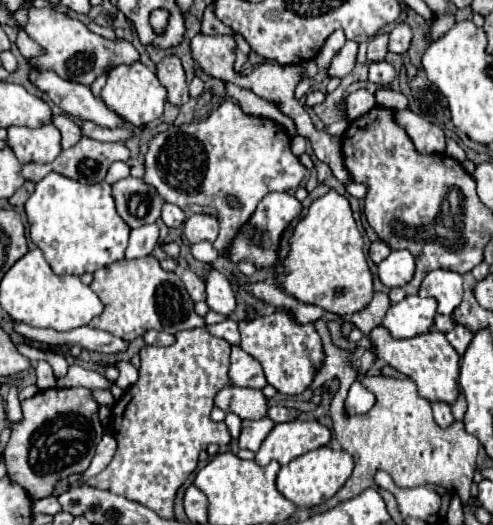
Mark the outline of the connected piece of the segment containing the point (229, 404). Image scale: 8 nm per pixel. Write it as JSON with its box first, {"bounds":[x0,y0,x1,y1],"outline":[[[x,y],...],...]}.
{"bounds":[214,384,268,420],"outline":[[[228,384],[226,388],[222,388],[216,398],[214,404],[218,408],[222,408],[224,412],[232,412],[236,416],[240,416],[242,420],[260,420],[266,416],[266,408],[268,408],[268,400],[264,398],[264,394],[260,390],[254,388],[240,388],[234,384]]]}

